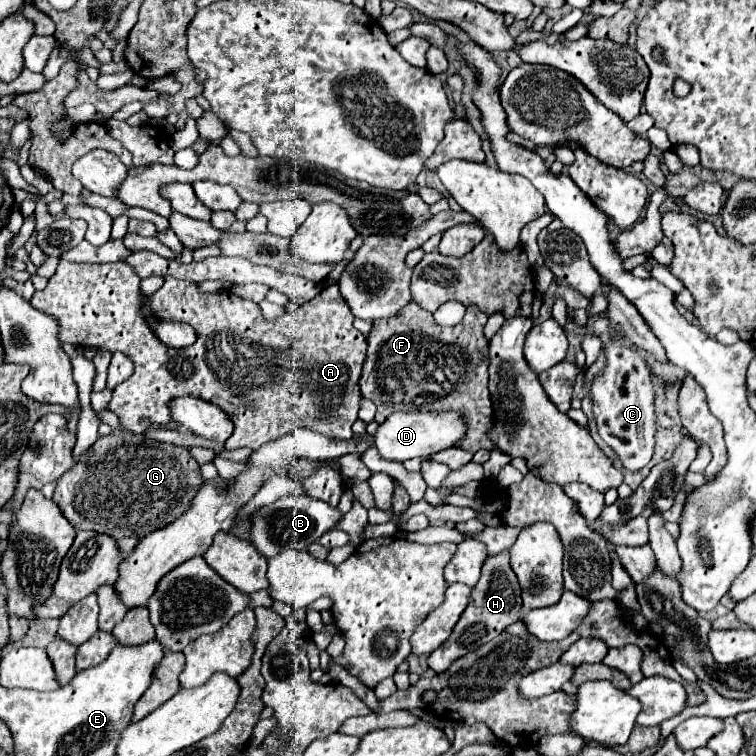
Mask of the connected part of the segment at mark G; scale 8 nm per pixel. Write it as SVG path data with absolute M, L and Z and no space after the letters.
M113 431L93 443L93 453L85 465L75 465L71 471L55 481L55 493L51 501L57 503L57 507L75 529L107 533L113 539L129 535L145 537L147 533L169 525L177 515L181 515L181 511L189 507L189 499L193 499L201 483L203 477L199 473L199 463L189 455L185 447L169 445L169 449L163 449L161 445L151 445L149 441L135 443L127 441L121 431Z

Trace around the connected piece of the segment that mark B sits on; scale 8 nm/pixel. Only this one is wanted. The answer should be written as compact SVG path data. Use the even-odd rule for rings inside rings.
M301 495L301 497L281 497L279 501L271 503L271 505L263 505L259 507L253 515L251 515L251 529L249 529L249 541L257 547L257 551L261 555L265 555L267 559L285 551L285 549L299 549L305 551L315 539L319 539L323 533L327 533L343 515L329 507L325 501L309 497L309 495Z

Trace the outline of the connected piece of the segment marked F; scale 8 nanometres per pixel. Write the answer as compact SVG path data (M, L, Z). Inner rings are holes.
M415 301L409 303L399 315L391 319L375 319L373 331L367 337L369 349L367 359L361 375L361 395L371 399L377 405L375 421L383 423L385 417L389 417L395 411L455 411L461 413L465 421L465 437L457 447L475 453L479 449L493 449L493 441L489 437L489 431L495 427L493 417L493 403L487 389L489 383L489 341L483 333L483 327L487 323L487 315L483 311L477 311L477 307L467 307L467 313L463 317L463 323L455 327L441 327L435 323L433 315L429 311L423 311Z

